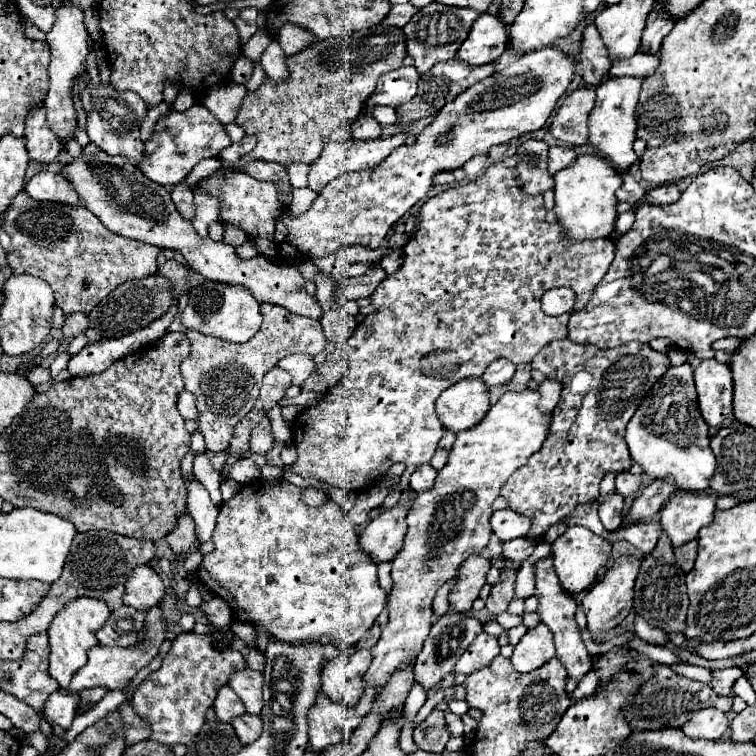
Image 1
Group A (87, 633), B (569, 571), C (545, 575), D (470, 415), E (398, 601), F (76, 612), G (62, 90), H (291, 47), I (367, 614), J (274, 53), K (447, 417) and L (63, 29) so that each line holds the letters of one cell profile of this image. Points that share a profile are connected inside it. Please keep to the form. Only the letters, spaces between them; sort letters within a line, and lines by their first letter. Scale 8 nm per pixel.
A F
B
C
D K
E
G L
H
I
J

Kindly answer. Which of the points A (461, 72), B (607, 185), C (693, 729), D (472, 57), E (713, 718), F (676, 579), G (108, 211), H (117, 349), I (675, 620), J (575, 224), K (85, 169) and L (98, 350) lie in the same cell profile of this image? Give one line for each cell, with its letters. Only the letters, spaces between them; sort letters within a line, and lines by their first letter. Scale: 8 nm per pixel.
A
B J
C E
D
F I
G K
H L

